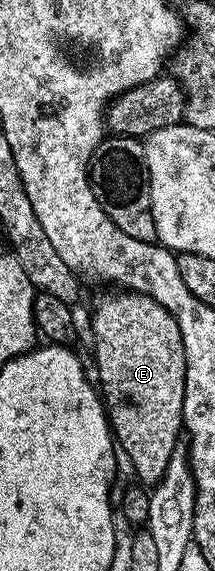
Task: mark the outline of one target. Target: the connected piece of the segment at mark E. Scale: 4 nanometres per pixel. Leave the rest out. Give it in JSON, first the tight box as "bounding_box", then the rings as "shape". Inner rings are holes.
{"bounding_box":[91,292,185,487],"shape":[[[111,292],[115,293],[101,298],[91,315],[98,384],[109,402],[111,431],[122,456],[127,456],[144,486],[154,487],[165,475],[184,432],[185,343],[177,319],[161,303],[144,293]]]}

